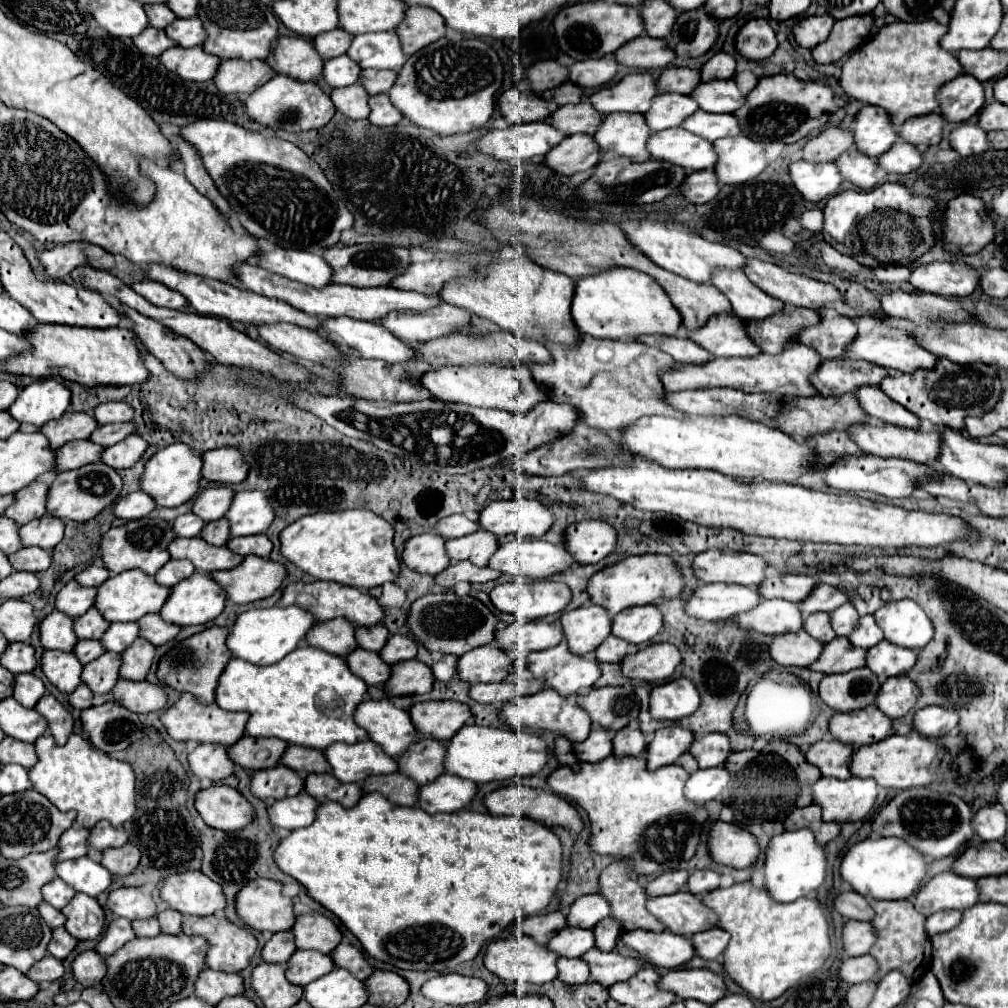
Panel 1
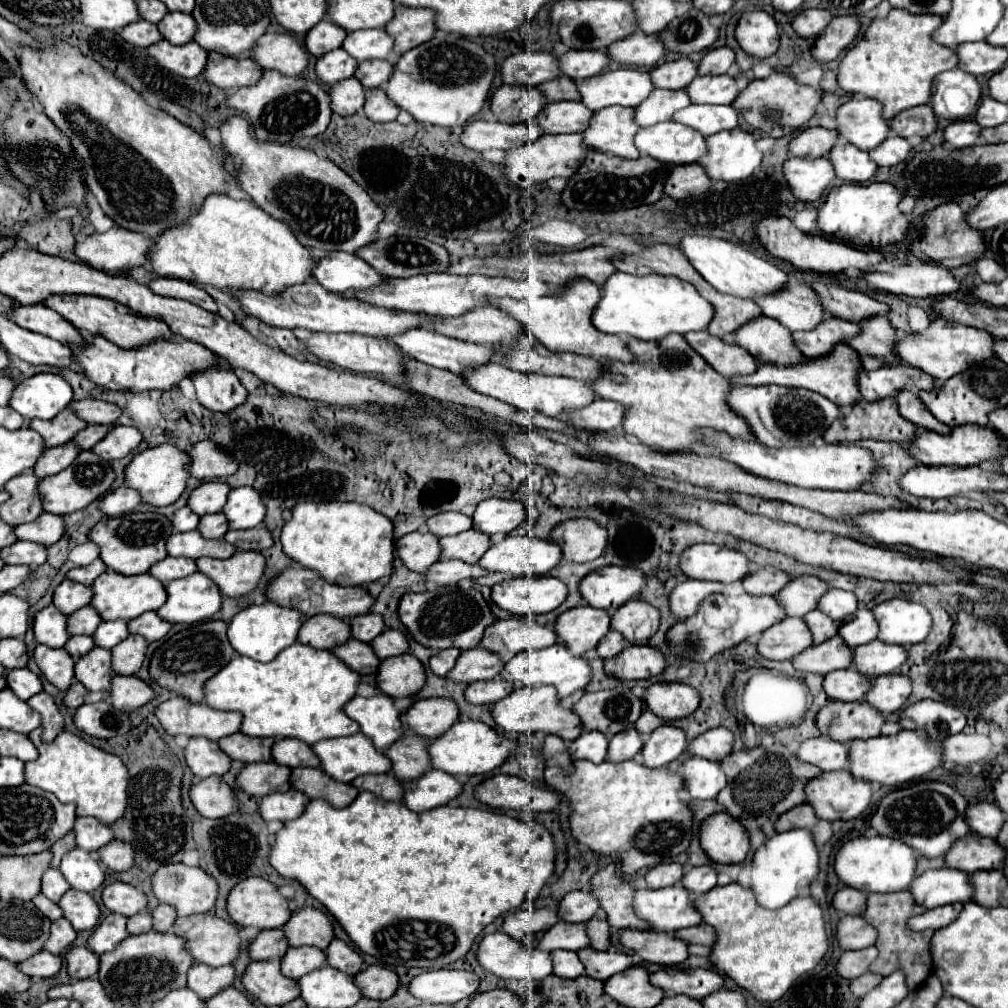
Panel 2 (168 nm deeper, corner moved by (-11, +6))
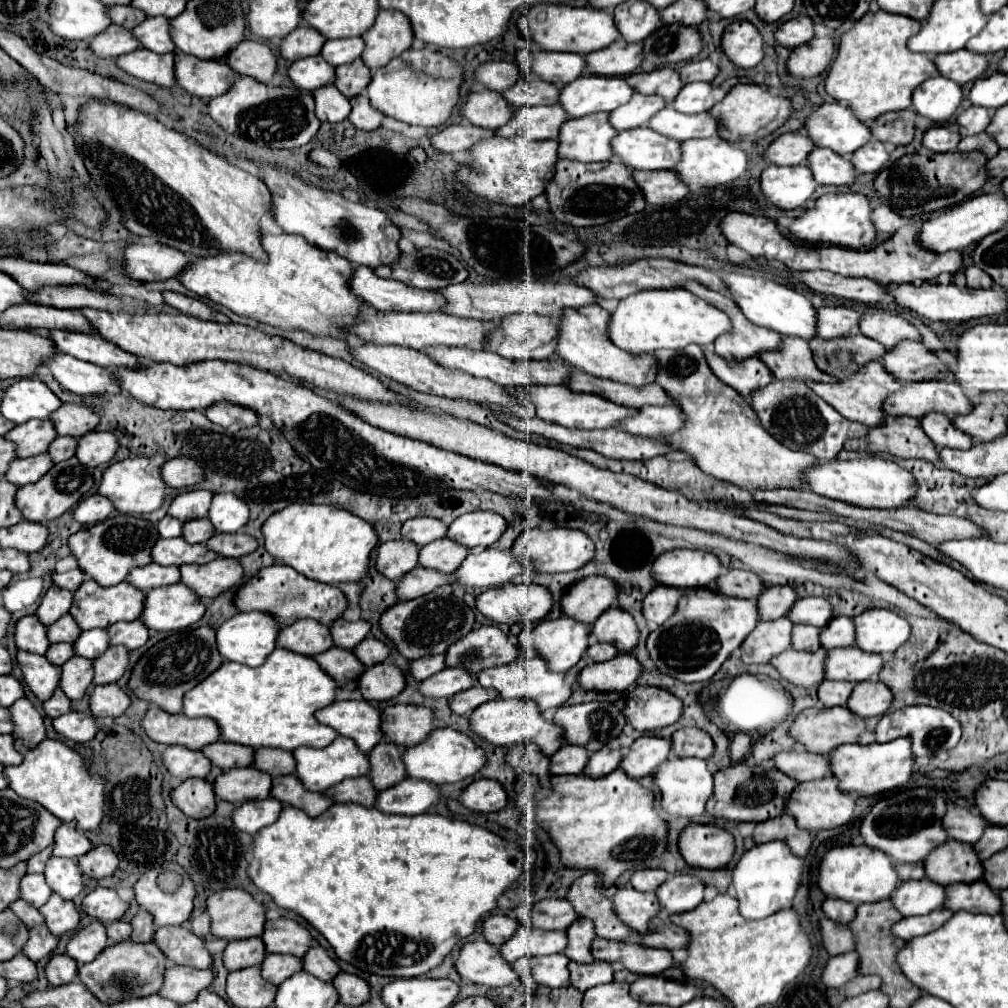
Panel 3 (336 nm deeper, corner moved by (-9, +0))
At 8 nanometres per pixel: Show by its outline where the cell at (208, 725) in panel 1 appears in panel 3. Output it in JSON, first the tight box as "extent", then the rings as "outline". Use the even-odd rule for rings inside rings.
{"extent":[142,705,220,749],"outline":[[[152,705],[146,711],[142,727],[152,741],[162,745],[182,745],[188,749],[202,749],[204,745],[210,745],[220,739],[220,731],[212,719],[206,717],[190,719],[182,713],[170,715],[166,711],[160,711],[156,705]]]}

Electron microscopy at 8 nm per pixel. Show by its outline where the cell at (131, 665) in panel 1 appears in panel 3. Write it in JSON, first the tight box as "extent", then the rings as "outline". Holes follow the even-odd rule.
{"extent":[94,647,128,685],"outline":[[[108,647],[94,663],[94,685],[116,683],[128,667],[128,649],[126,647]]]}

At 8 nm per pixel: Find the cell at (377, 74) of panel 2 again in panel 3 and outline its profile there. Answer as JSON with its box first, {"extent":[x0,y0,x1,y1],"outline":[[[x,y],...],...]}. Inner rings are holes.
{"extent":[334,59,372,99],"outline":[[[354,59],[354,63],[344,63],[342,67],[336,67],[334,85],[338,87],[342,95],[350,99],[350,97],[360,95],[370,83],[370,79],[372,79],[370,69],[366,69],[362,59]]]}

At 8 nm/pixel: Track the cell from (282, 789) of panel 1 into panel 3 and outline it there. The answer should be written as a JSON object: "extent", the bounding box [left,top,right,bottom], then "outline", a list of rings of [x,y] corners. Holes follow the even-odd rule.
{"extent":[214,767,272,805],"outline":[[[242,767],[230,769],[214,779],[214,793],[216,797],[240,805],[250,799],[266,799],[270,797],[272,777],[258,771],[256,767]]]}

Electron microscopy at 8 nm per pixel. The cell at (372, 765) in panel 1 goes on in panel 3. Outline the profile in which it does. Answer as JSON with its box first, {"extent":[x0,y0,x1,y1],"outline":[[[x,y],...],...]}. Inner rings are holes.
{"extent":[294,737,370,791],"outline":[[[336,737],[330,745],[322,747],[322,749],[310,749],[310,747],[298,747],[294,753],[294,761],[296,761],[296,777],[302,781],[302,785],[308,791],[324,791],[348,777],[362,777],[368,773],[370,765],[368,765],[368,757],[364,753],[358,751],[358,747],[354,745],[352,739],[348,737]]]}

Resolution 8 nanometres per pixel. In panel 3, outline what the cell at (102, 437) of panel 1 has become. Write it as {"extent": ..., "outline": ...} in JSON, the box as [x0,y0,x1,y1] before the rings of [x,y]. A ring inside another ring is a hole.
{"extent":[48,437,78,463],"outline":[[[74,437],[54,439],[54,443],[50,443],[50,447],[48,447],[48,455],[50,455],[52,463],[60,463],[60,461],[70,459],[76,451],[76,443],[78,443],[78,439],[74,439]]]}

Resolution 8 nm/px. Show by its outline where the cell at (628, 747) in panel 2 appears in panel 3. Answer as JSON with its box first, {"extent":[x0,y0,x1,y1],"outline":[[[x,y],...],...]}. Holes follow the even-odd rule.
{"extent":[584,747,622,779],"outline":[[[602,747],[600,751],[592,753],[588,763],[586,763],[586,771],[584,775],[590,775],[592,779],[608,775],[610,771],[614,771],[622,761],[622,755],[618,749],[610,749],[610,747]]]}

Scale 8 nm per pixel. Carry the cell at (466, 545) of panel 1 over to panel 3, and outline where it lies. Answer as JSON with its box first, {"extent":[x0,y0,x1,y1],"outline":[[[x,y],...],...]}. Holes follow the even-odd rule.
{"extent":[418,537,468,573],"outline":[[[448,537],[432,541],[418,551],[418,565],[426,569],[438,569],[442,573],[454,573],[466,559],[468,549],[450,541]]]}

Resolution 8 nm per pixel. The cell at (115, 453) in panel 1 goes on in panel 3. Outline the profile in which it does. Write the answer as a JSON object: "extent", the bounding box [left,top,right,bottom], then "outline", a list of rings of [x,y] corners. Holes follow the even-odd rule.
{"extent":[74,431,118,467],"outline":[[[90,431],[90,435],[82,435],[78,439],[78,451],[74,457],[86,467],[98,467],[110,463],[118,449],[118,439],[112,433]]]}

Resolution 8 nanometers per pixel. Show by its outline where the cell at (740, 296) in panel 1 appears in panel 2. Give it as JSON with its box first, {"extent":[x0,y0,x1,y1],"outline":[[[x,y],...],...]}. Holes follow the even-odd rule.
{"extent":[756,279,826,331],"outline":[[[798,279],[788,281],[788,289],[784,289],[784,293],[758,297],[756,305],[764,309],[766,317],[780,321],[790,331],[810,331],[826,315],[816,293]]]}

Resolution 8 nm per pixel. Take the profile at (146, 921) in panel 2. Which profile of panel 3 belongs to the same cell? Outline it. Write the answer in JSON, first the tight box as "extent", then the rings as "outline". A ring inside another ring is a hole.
{"extent":[106,921,132,943],"outline":[[[114,921],[114,923],[106,925],[106,935],[108,935],[108,941],[110,941],[110,943],[128,941],[128,939],[130,939],[130,933],[132,933],[132,925],[130,925],[130,923]]]}

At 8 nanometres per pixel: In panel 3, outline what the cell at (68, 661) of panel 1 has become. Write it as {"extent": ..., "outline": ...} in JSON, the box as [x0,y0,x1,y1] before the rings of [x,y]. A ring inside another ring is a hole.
{"extent":[16,651,60,701],"outline":[[[18,651],[16,661],[22,669],[24,683],[30,687],[30,691],[40,701],[46,701],[58,687],[60,667],[52,667],[44,655],[34,655],[28,651]]]}

